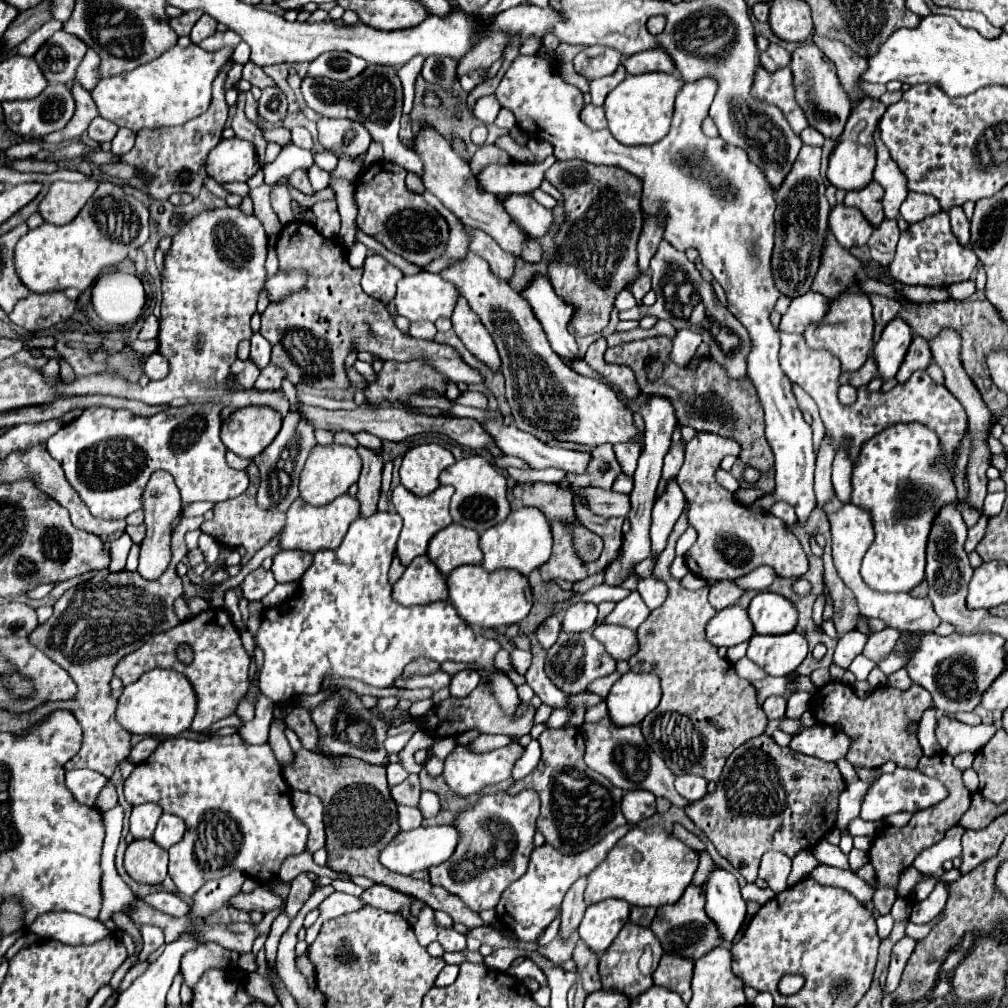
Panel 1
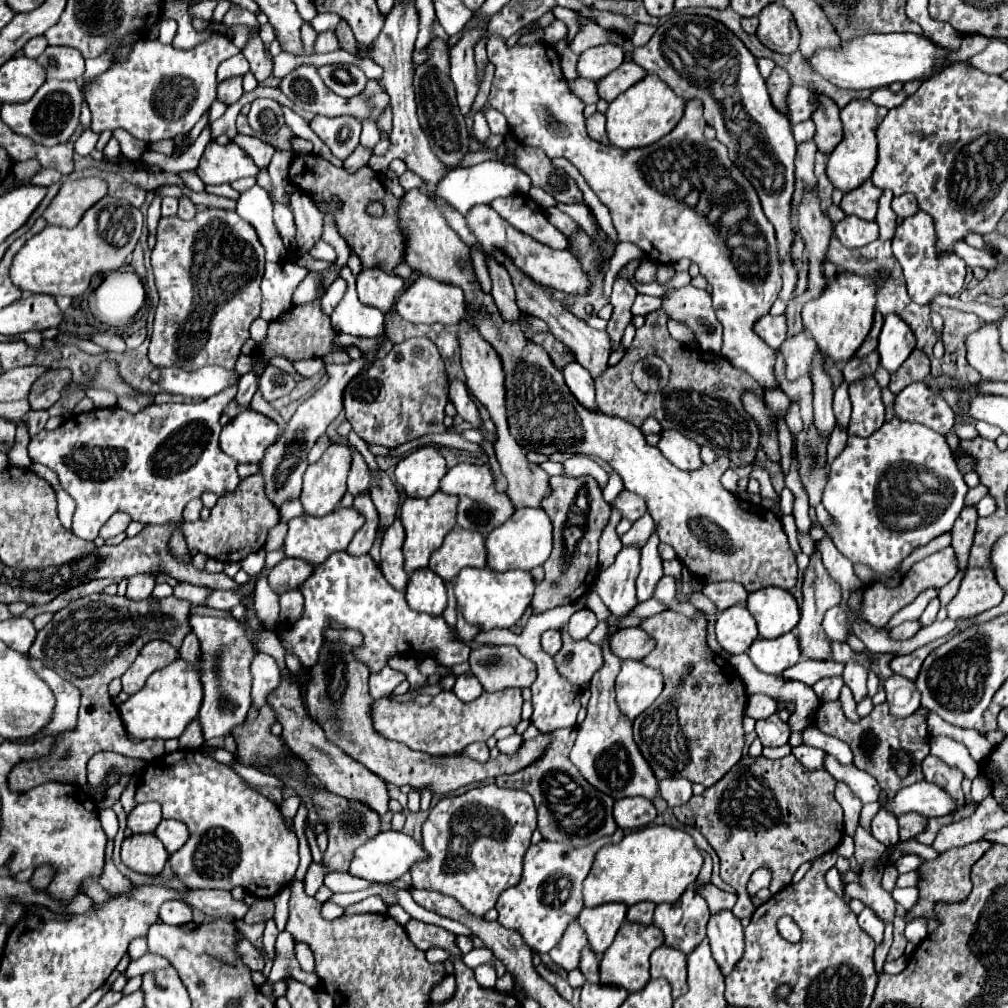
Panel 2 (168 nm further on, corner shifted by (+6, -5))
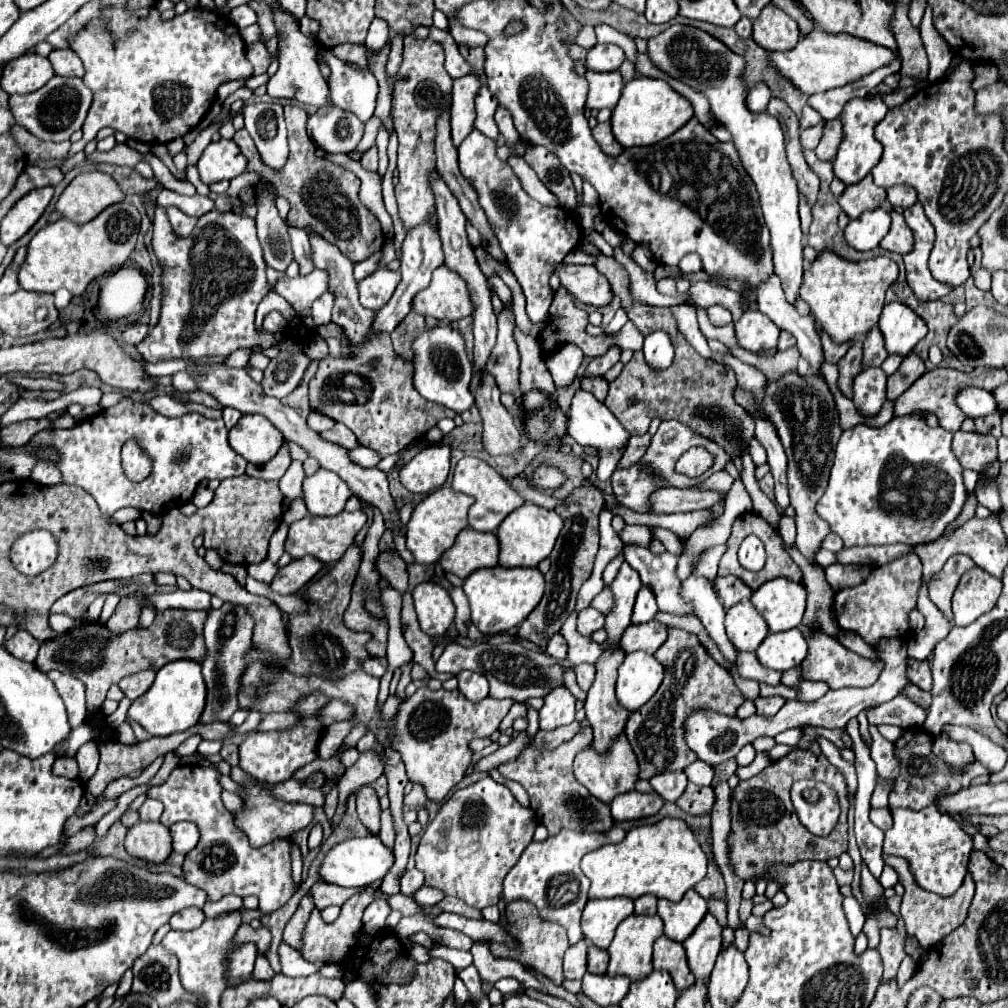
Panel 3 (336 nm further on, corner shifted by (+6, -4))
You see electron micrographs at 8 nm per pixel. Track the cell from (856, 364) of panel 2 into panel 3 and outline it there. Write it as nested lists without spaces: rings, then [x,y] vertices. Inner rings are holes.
[[[876,326],[864,338],[864,368],[880,366],[886,360],[886,356],[888,356],[888,352],[884,348],[884,338],[882,338],[880,328]]]

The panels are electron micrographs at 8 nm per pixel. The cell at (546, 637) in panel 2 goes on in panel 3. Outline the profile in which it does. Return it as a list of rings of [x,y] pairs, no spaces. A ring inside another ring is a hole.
[[[562,634],[552,636],[550,642],[548,642],[548,648],[546,648],[546,652],[548,652],[552,658],[556,658],[556,660],[564,660],[564,658],[566,658],[566,650],[568,650],[568,646],[566,646],[566,640],[564,640]]]

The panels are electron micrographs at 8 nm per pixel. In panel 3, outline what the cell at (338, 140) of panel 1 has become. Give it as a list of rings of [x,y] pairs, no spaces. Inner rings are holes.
[[[326,104],[308,118],[306,130],[314,144],[324,152],[346,154],[362,140],[364,124],[352,112],[336,108],[334,104]]]

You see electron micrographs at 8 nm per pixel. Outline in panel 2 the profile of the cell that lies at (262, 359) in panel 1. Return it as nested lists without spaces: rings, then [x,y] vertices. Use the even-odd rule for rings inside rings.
[[[256,361],[252,363],[252,369],[250,369],[248,373],[244,373],[244,375],[240,377],[240,385],[238,385],[238,395],[236,395],[236,401],[238,401],[240,405],[248,405],[248,403],[252,401],[252,397],[254,397],[256,389],[258,389],[260,377],[256,375],[254,367],[256,367]]]

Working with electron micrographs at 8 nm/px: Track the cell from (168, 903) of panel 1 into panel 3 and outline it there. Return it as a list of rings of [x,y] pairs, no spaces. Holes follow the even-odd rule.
[[[186,908],[182,912],[176,912],[170,918],[170,926],[174,930],[194,930],[196,926],[200,926],[204,922],[204,912],[200,908]]]

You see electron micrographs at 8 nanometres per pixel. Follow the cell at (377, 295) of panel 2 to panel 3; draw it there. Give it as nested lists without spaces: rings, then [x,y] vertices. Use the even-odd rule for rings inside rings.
[[[378,268],[374,274],[358,282],[360,290],[360,304],[364,308],[370,308],[378,312],[396,290],[396,284],[400,282],[400,272],[392,272],[388,268]]]

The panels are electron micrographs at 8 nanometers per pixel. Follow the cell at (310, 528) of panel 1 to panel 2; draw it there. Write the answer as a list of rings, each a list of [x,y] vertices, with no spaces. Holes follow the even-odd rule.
[[[334,509],[332,513],[324,515],[324,517],[312,517],[312,515],[300,515],[288,521],[288,535],[284,539],[284,553],[286,557],[298,557],[304,559],[312,565],[320,565],[322,561],[326,561],[334,551],[342,551],[348,547],[348,543],[352,541],[354,533],[364,525],[364,517],[354,509]]]

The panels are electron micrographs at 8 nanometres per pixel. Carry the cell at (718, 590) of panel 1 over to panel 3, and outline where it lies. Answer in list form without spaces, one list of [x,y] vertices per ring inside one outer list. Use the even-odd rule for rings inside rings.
[[[718,576],[716,578],[716,594],[724,608],[732,608],[734,604],[748,600],[752,596],[752,590],[736,576]]]

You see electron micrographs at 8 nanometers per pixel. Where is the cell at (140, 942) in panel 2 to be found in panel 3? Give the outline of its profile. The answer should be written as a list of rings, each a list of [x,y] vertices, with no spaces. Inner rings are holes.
[[[128,969],[122,978],[120,979],[119,987],[116,991],[116,994],[114,994],[114,998],[118,1000],[118,998],[122,998],[125,994],[129,993],[131,991],[132,987],[132,981],[133,980],[133,973],[132,969]]]

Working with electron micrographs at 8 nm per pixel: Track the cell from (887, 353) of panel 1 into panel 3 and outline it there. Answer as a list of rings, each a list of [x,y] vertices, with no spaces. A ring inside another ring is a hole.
[[[890,302],[880,314],[880,330],[888,354],[906,356],[928,332],[924,320],[900,302]]]

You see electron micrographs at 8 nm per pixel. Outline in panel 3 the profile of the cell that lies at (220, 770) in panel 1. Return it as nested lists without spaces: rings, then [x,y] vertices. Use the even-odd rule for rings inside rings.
[[[184,764],[176,766],[170,778],[162,786],[154,786],[148,790],[150,798],[156,798],[164,804],[164,814],[160,822],[164,826],[172,826],[178,820],[190,820],[200,828],[198,846],[186,854],[182,872],[188,884],[204,890],[210,902],[220,900],[222,896],[258,896],[260,910],[264,914],[282,908],[292,894],[298,890],[298,884],[292,880],[290,866],[290,844],[286,840],[276,840],[262,848],[252,848],[248,838],[240,828],[234,826],[234,816],[222,804],[218,784],[218,772],[214,768],[206,768],[200,764]]]

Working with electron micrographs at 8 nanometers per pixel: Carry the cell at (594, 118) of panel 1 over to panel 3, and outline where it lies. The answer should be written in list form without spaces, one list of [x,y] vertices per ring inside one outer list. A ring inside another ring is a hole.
[[[604,122],[604,124],[598,124],[594,130],[592,130],[592,136],[594,140],[600,144],[602,152],[608,154],[608,156],[618,156],[620,152],[624,152],[624,148],[616,142],[612,130],[610,130],[610,122]]]

